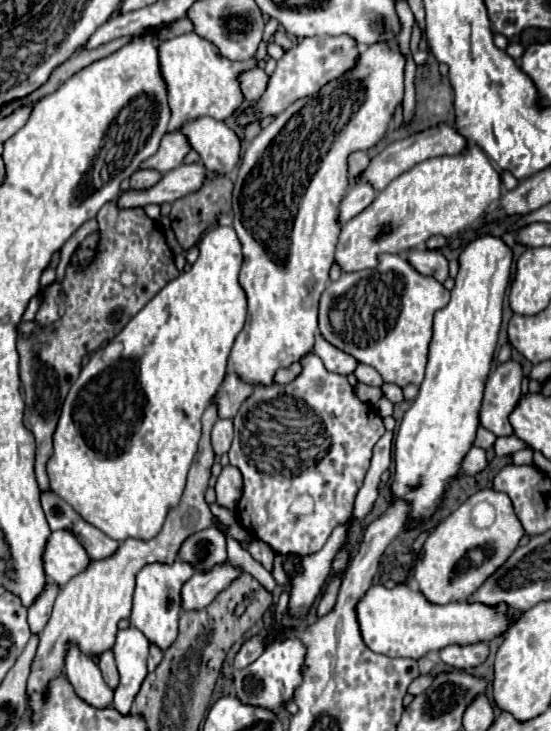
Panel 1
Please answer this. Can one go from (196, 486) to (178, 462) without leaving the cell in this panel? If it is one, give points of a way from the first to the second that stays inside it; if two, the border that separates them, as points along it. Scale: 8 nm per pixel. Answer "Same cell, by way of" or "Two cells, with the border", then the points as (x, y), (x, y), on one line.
Two cells, with the border (162, 529), (168, 512), (179, 504), (186, 487), (187, 475), (196, 457), (197, 447), (201, 438), (201, 419), (204, 414)

